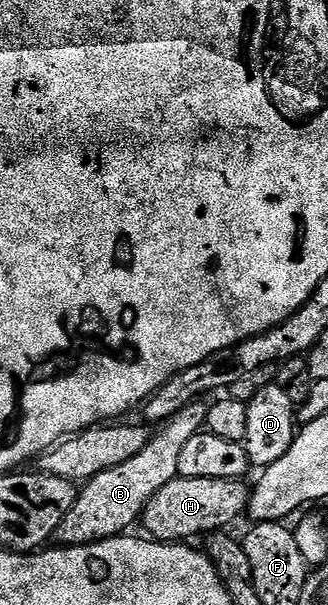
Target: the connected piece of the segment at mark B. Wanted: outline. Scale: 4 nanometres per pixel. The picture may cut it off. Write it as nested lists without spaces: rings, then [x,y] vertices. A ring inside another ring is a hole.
[[[204,401],[186,405],[186,409],[167,420],[153,434],[142,453],[130,457],[130,461],[125,461],[123,465],[114,465],[114,469],[106,469],[106,473],[98,473],[87,480],[79,488],[74,509],[62,517],[54,536],[55,542],[65,547],[77,547],[131,532],[132,526],[141,522],[150,497],[154,497],[162,485],[170,485],[170,481],[178,478],[178,456],[182,453],[182,445],[186,445],[190,437],[200,434],[208,421],[208,409],[209,404]]]

